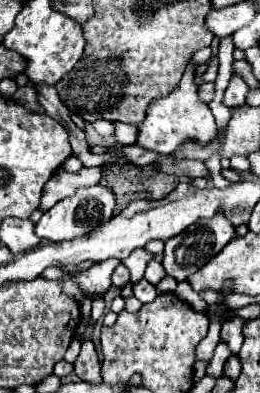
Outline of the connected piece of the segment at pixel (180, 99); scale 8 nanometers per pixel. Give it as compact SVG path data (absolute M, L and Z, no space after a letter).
M190 62L182 74L178 88L170 92L168 96L156 98L154 102L150 102L146 110L146 118L138 124L136 146L158 152L158 154L170 154L186 140L208 144L214 138L216 122L214 122L210 106L198 98L198 84L194 82L194 70L196 70L196 64Z

